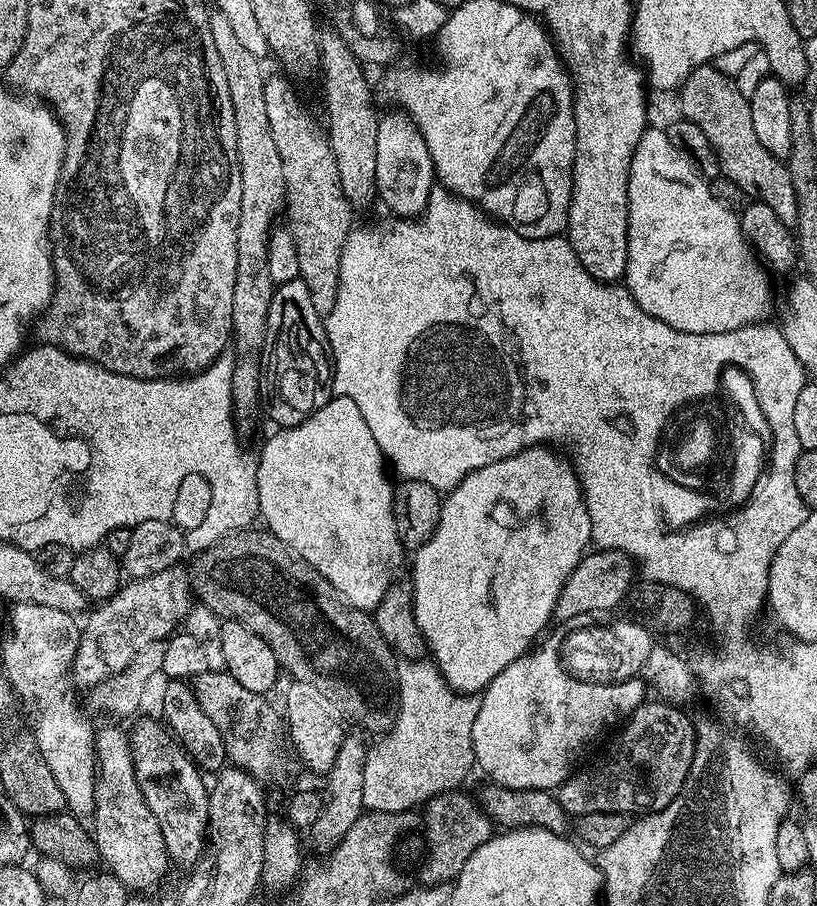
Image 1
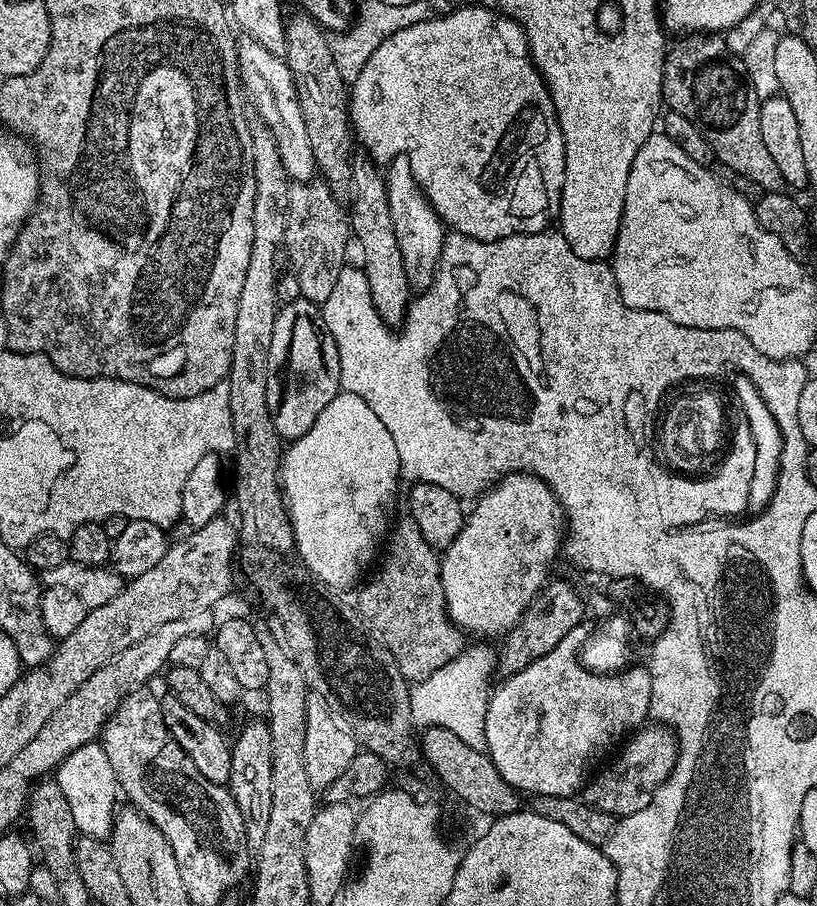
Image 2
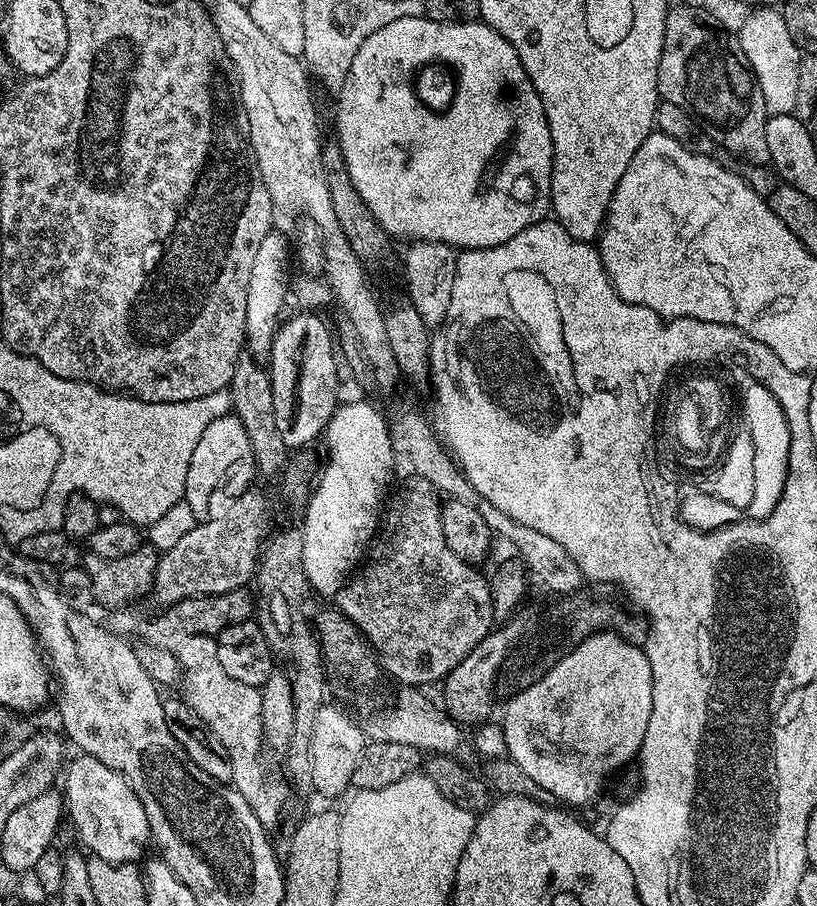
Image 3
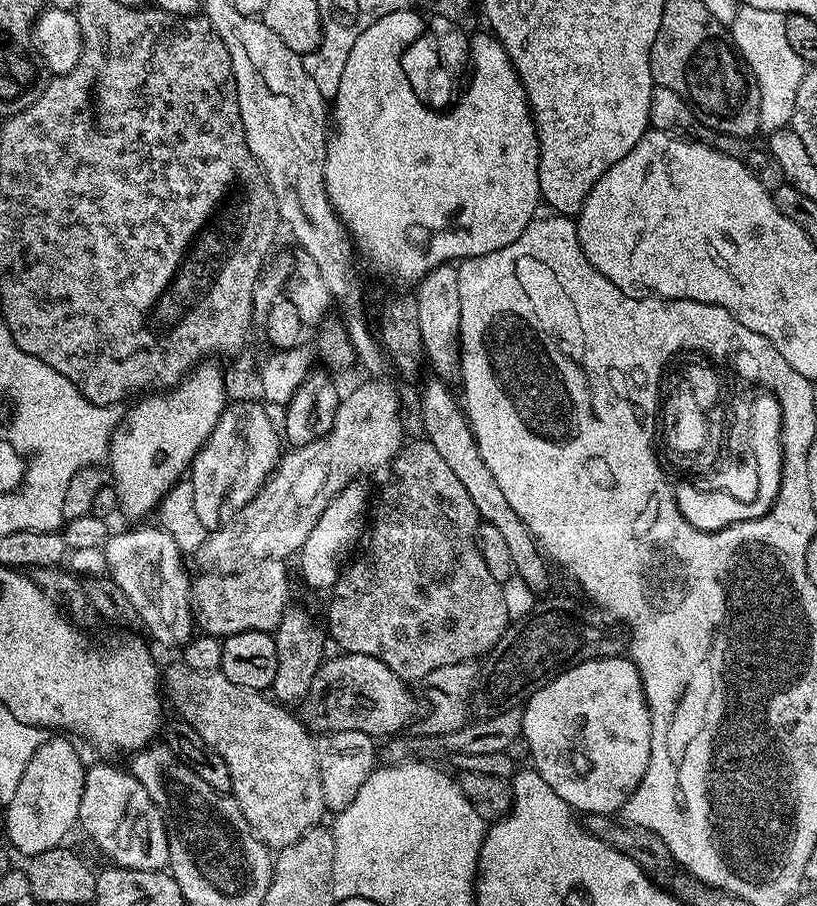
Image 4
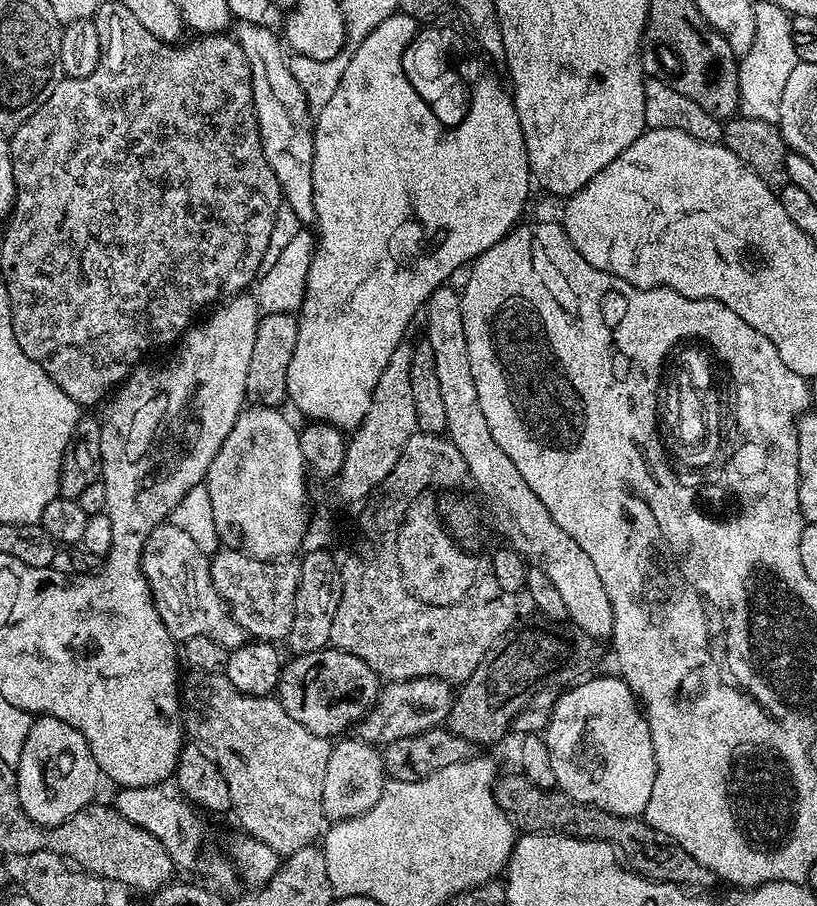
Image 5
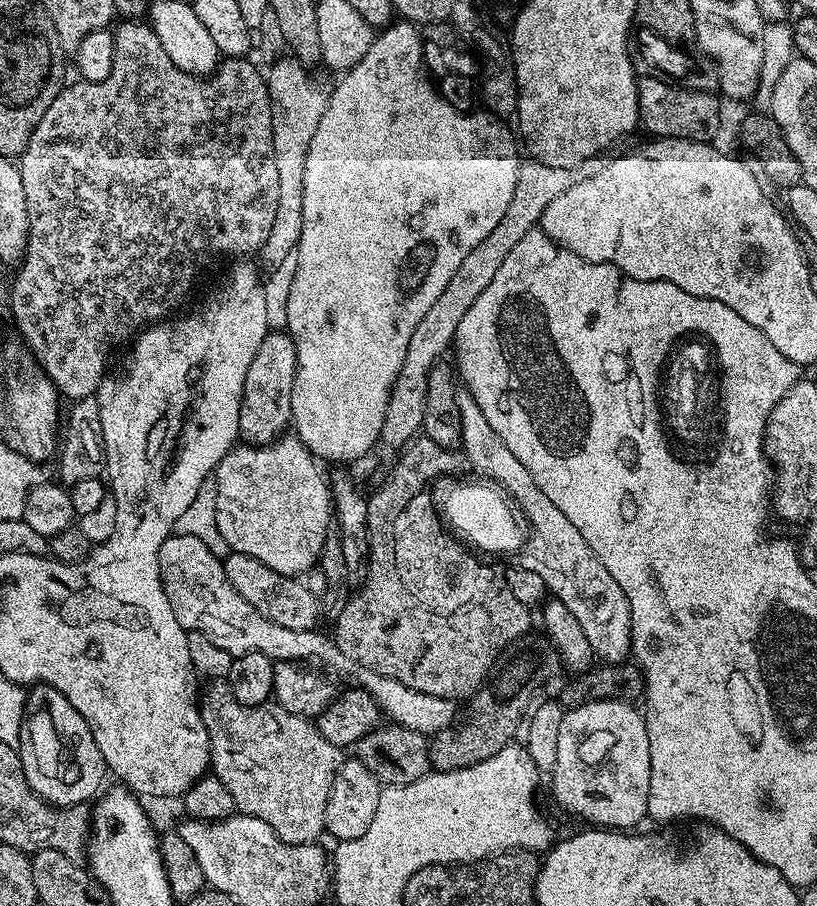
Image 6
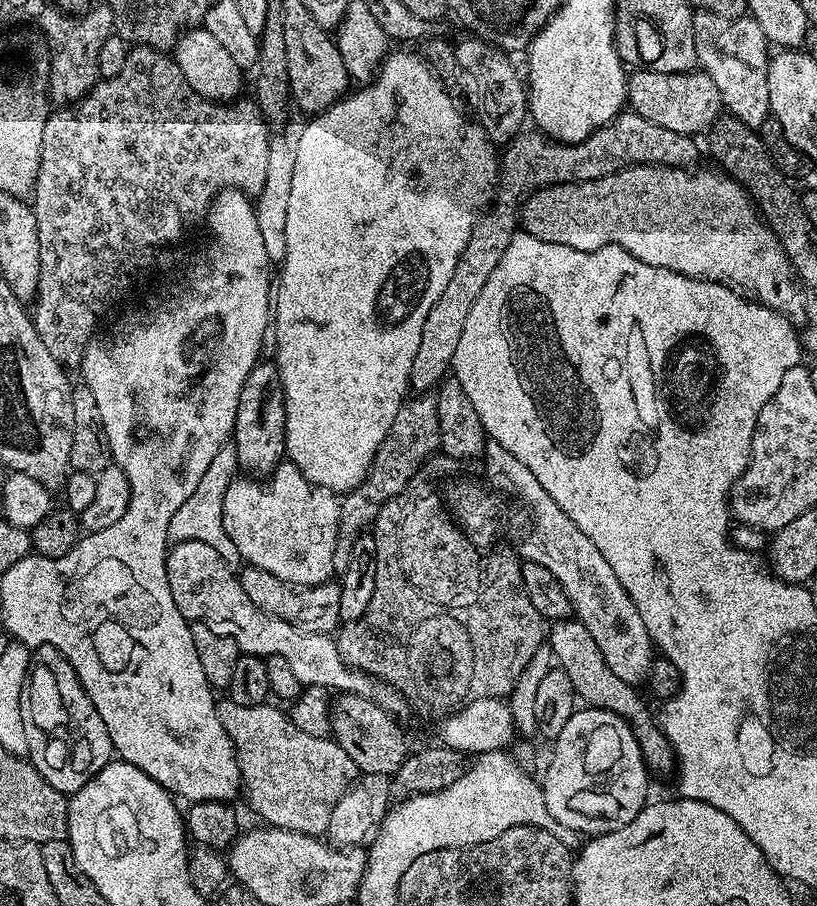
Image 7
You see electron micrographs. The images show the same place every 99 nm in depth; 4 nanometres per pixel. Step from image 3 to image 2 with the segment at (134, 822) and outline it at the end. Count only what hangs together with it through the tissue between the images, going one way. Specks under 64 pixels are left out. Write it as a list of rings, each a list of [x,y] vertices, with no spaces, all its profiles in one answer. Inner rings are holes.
[[[103,743],[83,744],[78,750],[74,750],[56,769],[54,778],[58,786],[62,786],[66,802],[70,802],[77,833],[107,841],[112,835],[112,821],[116,819],[118,811],[118,785],[114,766],[110,766],[110,758],[106,758]]]

